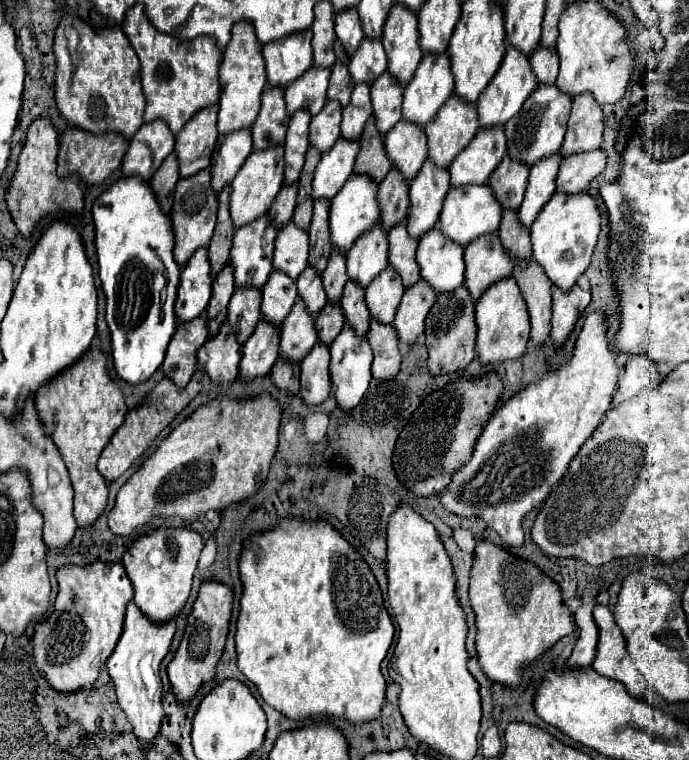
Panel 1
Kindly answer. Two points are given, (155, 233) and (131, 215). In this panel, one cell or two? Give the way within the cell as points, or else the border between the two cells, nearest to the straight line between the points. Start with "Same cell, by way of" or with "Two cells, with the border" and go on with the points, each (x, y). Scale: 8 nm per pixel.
Same cell, by way of (147, 237), (124, 222)

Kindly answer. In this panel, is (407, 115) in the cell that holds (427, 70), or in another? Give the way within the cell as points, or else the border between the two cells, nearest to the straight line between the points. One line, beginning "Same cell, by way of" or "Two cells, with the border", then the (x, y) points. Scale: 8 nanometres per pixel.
Same cell, by way of (411, 92)

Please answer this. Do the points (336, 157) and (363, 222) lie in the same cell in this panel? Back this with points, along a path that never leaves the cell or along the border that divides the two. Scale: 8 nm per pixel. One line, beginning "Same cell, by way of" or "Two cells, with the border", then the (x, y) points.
Two cells, with the border (330, 202), (338, 194), (338, 191), (340, 191), (340, 189), (342, 189), (342, 187), (346, 184), (346, 181), (350, 178), (350, 175), (353, 174)

